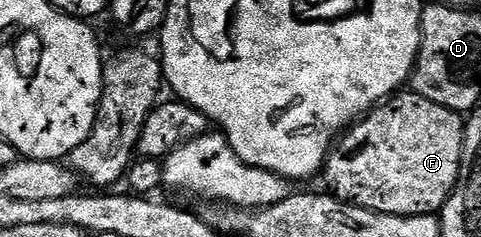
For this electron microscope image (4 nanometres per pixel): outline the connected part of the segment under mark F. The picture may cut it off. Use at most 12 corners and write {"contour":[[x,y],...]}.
{"contour":[[396,93],[334,143],[334,197],[438,215],[461,177],[465,118]]}

